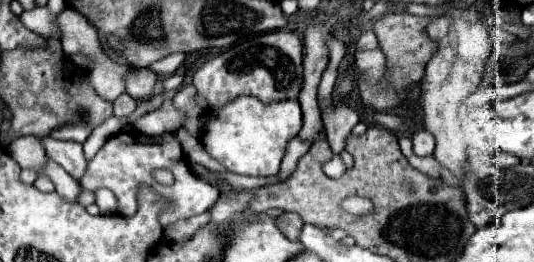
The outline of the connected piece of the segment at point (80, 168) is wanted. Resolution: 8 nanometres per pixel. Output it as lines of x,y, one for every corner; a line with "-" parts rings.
38,137
48,159
62,165
74,179
80,179
86,171
86,159
82,155
82,145
74,141
56,141
52,137

